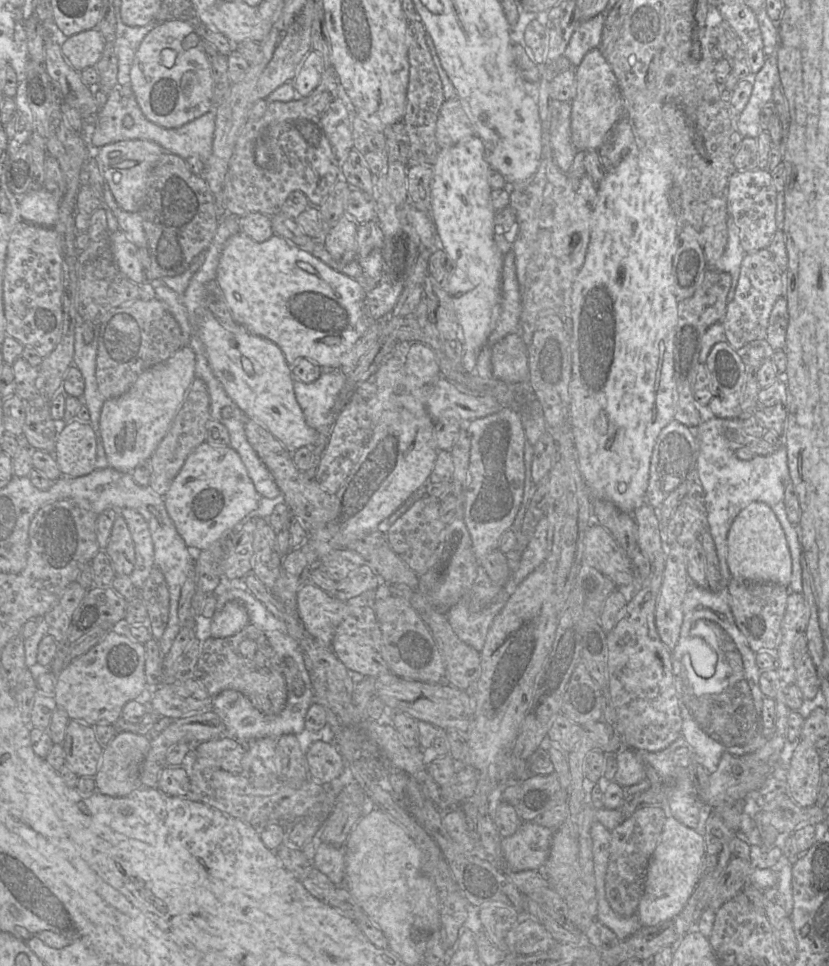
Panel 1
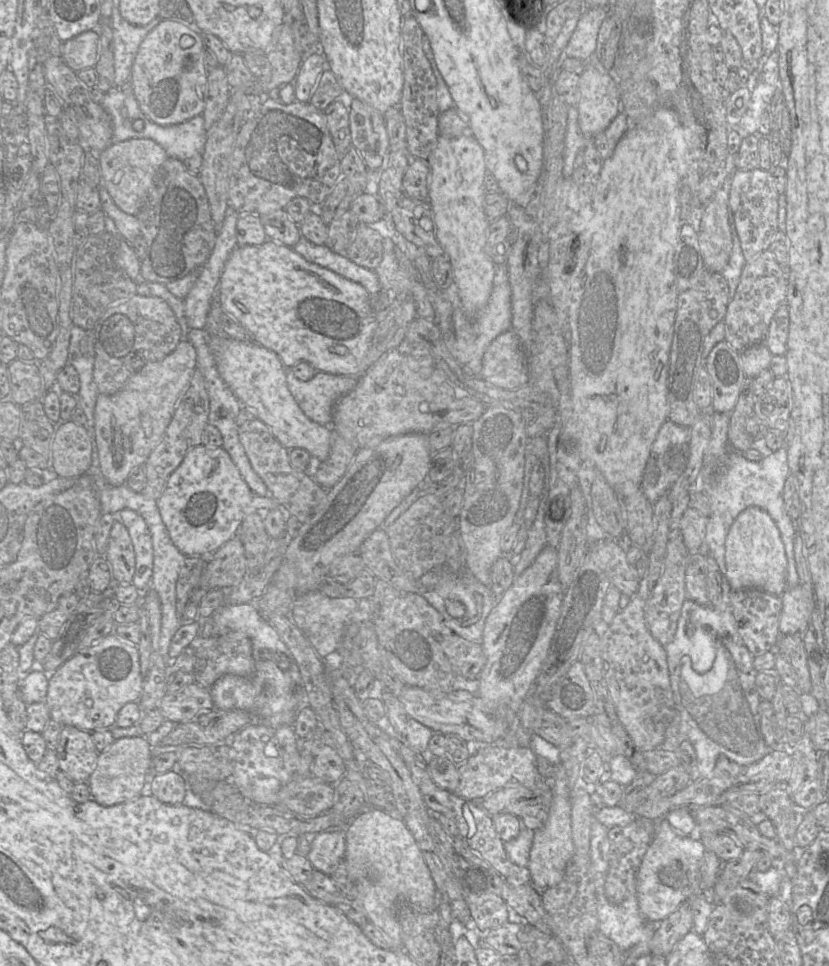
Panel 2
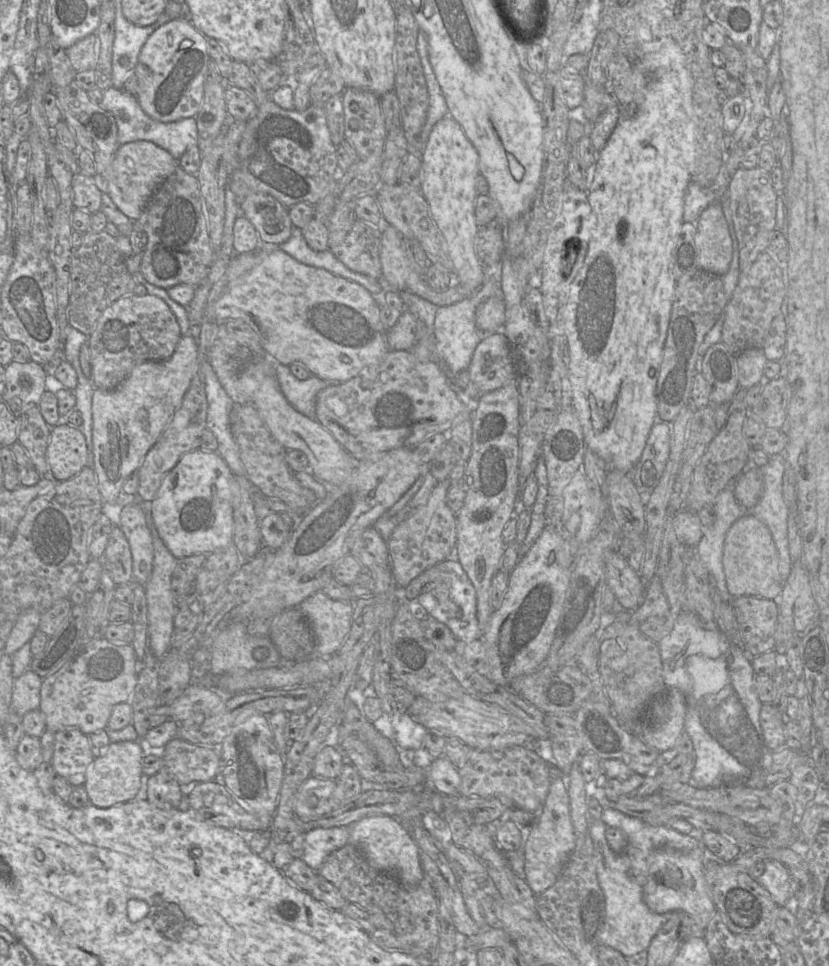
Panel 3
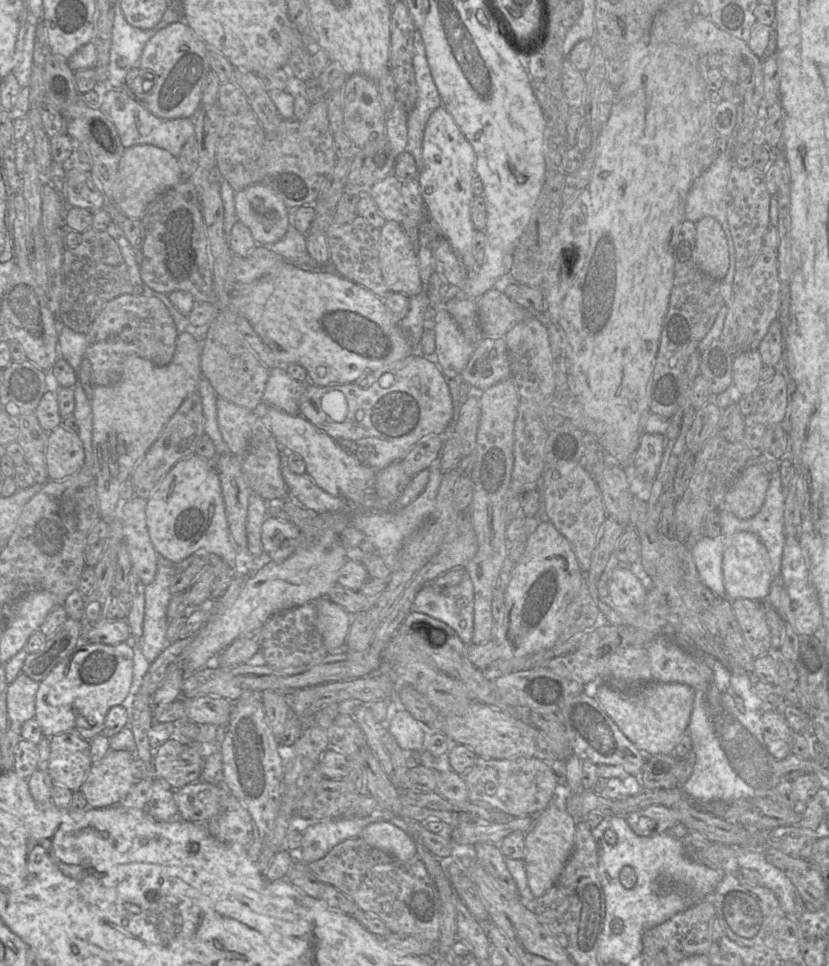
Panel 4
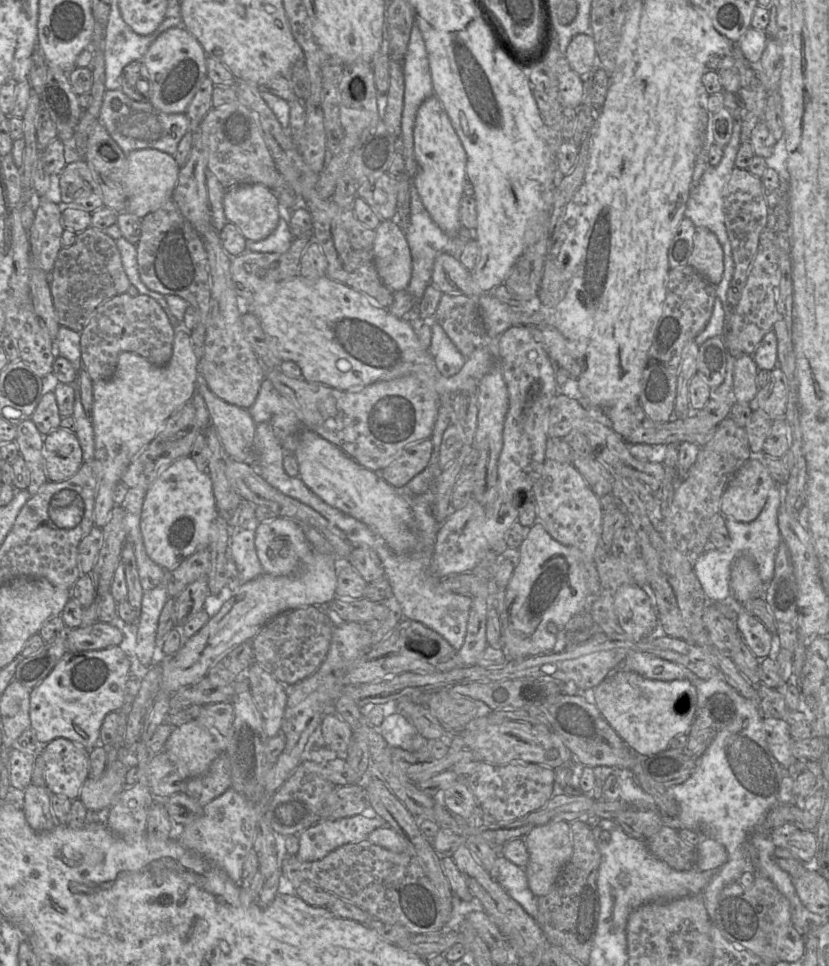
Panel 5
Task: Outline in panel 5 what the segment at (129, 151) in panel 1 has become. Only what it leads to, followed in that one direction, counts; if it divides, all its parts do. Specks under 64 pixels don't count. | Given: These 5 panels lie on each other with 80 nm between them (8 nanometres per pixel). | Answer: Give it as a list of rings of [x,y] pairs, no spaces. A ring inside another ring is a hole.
[[[146,148],[134,150],[127,154],[126,211],[143,218],[163,206],[172,199],[179,170],[180,167],[174,156],[160,150]]]

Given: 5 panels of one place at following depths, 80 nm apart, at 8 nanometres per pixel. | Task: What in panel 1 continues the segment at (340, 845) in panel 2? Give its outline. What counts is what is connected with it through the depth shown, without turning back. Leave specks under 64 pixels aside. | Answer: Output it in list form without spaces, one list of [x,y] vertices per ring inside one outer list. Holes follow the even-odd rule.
[[[320,842],[312,863],[336,886],[345,885],[345,847]]]

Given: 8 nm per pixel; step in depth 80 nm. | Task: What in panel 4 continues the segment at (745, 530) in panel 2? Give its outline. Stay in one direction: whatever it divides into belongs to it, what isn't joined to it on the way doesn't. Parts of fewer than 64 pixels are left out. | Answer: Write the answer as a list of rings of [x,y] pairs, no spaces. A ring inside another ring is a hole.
[[[737,532],[724,551],[722,560],[723,582],[726,598],[765,601],[773,582],[768,552],[759,538],[750,532]]]

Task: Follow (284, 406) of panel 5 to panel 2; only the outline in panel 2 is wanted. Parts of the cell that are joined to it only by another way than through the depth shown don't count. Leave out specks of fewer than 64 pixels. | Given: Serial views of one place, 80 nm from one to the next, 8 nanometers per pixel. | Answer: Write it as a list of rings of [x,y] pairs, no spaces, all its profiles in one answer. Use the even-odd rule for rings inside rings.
[[[285,367],[285,375],[287,387],[300,409],[309,419],[323,426],[331,425],[336,402],[352,391],[359,381],[358,375],[336,375],[323,371],[316,371],[311,379],[302,381],[289,367]]]

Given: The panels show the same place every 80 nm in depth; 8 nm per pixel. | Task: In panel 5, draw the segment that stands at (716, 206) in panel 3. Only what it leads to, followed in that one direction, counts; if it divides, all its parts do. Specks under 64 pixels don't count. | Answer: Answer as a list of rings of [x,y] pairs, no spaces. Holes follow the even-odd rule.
[[[696,227],[694,247],[688,264],[716,285],[724,270],[724,253],[716,235],[705,227]]]

